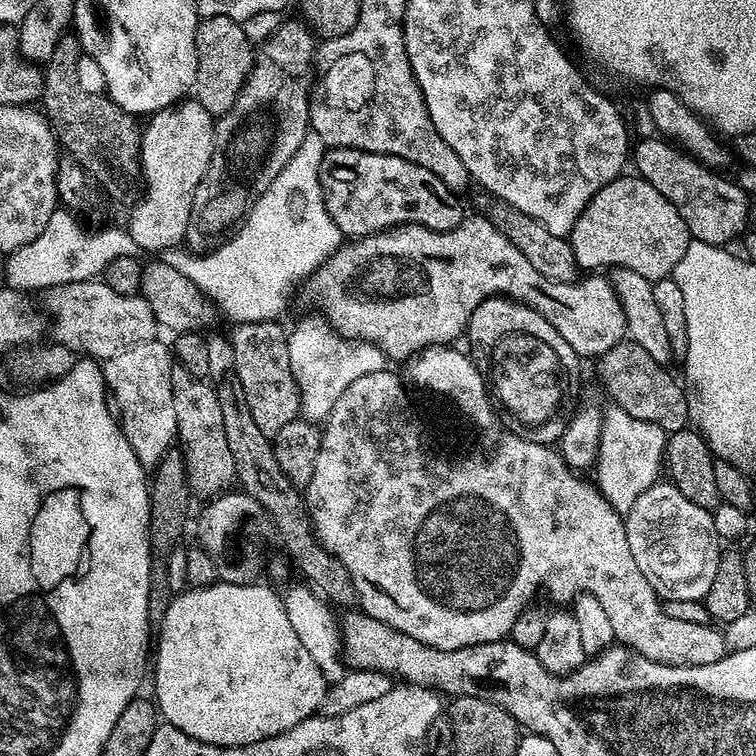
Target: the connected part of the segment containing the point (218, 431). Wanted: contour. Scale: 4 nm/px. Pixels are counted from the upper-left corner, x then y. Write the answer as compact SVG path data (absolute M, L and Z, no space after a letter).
M173 367L170 377L177 419L178 448L183 453L188 484L197 497L215 498L231 489L236 480L234 454L230 454L226 430L222 427L220 397L217 389L204 384L208 382L190 374L185 368Z

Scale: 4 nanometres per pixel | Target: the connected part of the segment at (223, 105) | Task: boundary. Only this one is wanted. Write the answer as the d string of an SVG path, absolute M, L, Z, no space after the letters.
M209 16L196 32L196 53L198 54L198 70L194 85L195 99L212 117L225 116L235 107L244 83L252 72L254 44L248 40L241 21Z

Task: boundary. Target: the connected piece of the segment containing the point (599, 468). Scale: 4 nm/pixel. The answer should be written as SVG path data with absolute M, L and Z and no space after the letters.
M615 406L603 409L600 417L600 441L594 465L594 483L613 510L627 514L630 506L662 476L664 441L666 433L654 422L642 422L642 418L630 418L626 410Z

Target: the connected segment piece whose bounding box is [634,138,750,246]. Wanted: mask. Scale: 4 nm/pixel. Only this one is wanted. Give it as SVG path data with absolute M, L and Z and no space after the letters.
M663 138L656 140L644 140L640 145L634 148L634 164L636 160L635 171L643 180L650 182L662 198L666 198L682 214L682 222L690 230L693 240L701 240L707 244L717 246L731 245L731 240L741 235L749 227L748 224L748 203L750 197L744 192L735 179L727 180L724 174L717 174L713 169L703 165L698 160L693 160L691 156L685 154L679 147L673 146L669 141Z

